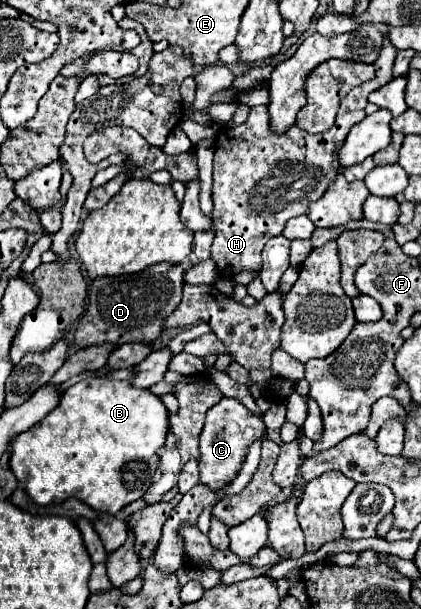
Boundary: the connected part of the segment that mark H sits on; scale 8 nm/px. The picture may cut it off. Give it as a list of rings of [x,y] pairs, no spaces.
[[[385,38],[385,48],[377,58],[377,76],[357,86],[341,100],[337,120],[329,132],[313,136],[293,124],[285,134],[271,130],[267,106],[253,106],[249,118],[241,126],[225,126],[217,132],[213,162],[213,222],[215,240],[211,258],[221,276],[235,276],[241,270],[261,268],[261,250],[267,240],[279,236],[289,218],[307,212],[309,204],[319,200],[339,174],[337,152],[343,146],[353,124],[365,118],[367,96],[385,86],[393,74],[397,50]]]

